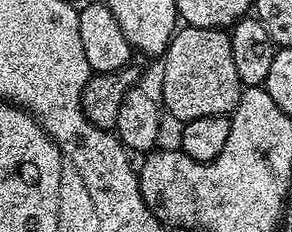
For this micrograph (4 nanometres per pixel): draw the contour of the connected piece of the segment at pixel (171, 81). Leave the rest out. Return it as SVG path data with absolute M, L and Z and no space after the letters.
M184 25L177 28L176 34L170 39L168 49L162 54L164 70L160 73L159 100L163 108L180 123L202 119L203 117L223 117L231 114L240 101L242 86L238 79L238 70L234 67L234 51L231 36L225 30L210 27L194 27Z

